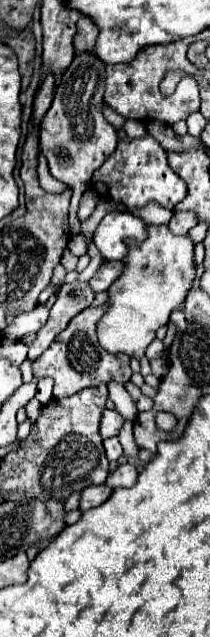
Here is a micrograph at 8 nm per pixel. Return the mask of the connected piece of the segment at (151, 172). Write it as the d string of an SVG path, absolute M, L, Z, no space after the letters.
M151 136L119 140L117 150L93 174L91 188L103 198L109 196L115 202L123 202L127 208L139 208L155 200L167 210L173 210L187 192L183 180L175 172L171 172L163 146Z

